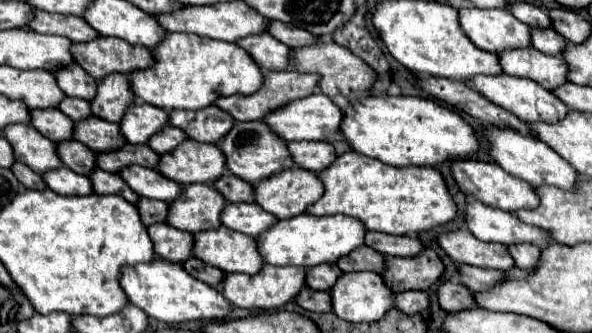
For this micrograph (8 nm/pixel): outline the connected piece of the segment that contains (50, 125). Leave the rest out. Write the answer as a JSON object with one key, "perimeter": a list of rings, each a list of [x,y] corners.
{"perimeter":[[[48,108],[48,110],[30,110],[30,126],[36,128],[40,134],[44,134],[52,142],[62,142],[72,138],[72,128],[74,122],[64,116],[58,108]]]}

